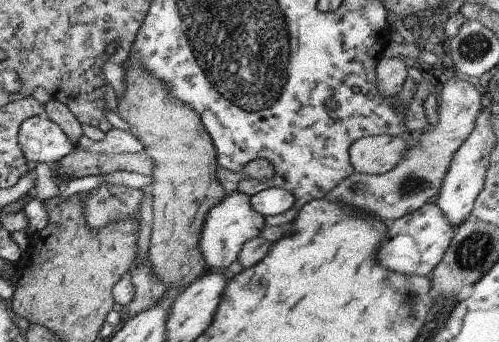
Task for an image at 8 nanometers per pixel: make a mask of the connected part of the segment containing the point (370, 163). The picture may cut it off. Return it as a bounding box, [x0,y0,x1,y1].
[348,136,410,174]

